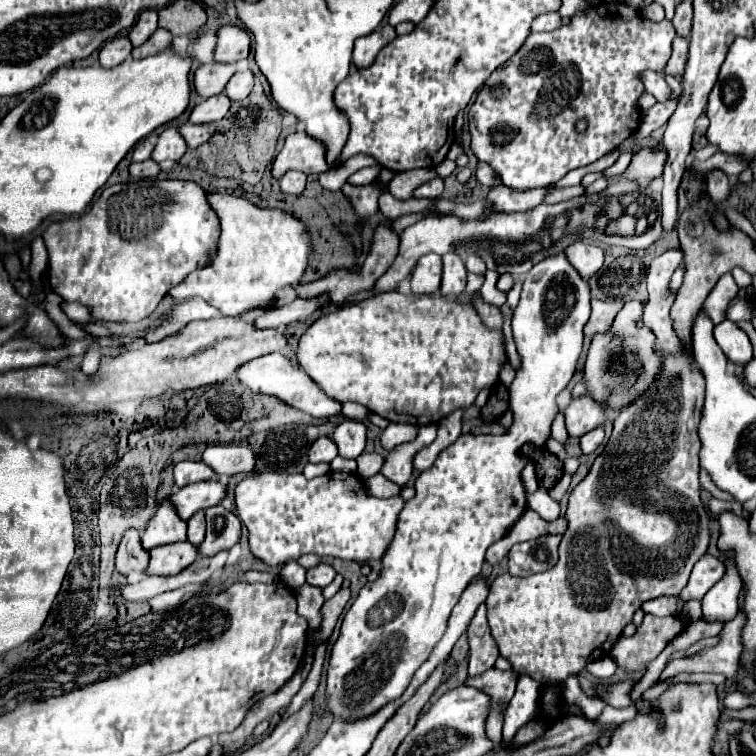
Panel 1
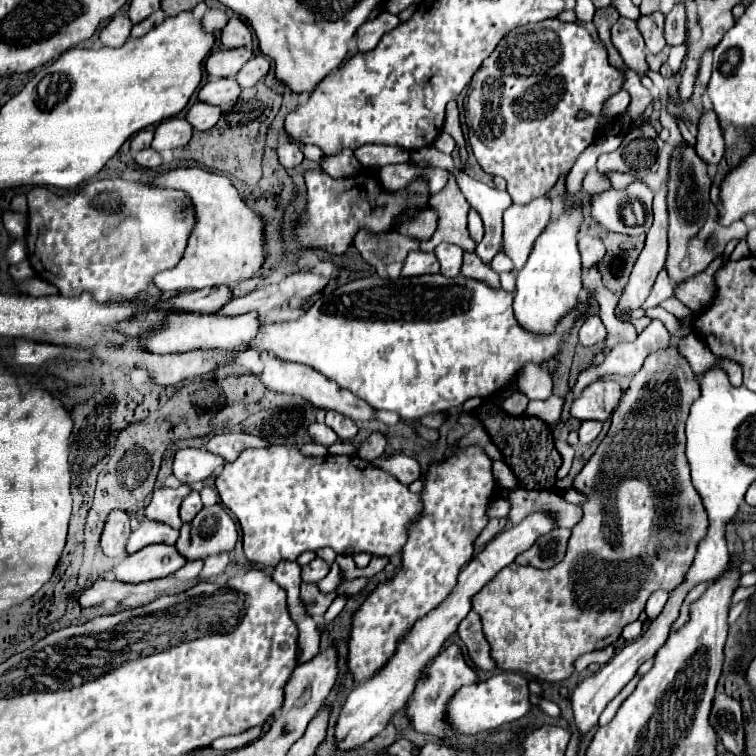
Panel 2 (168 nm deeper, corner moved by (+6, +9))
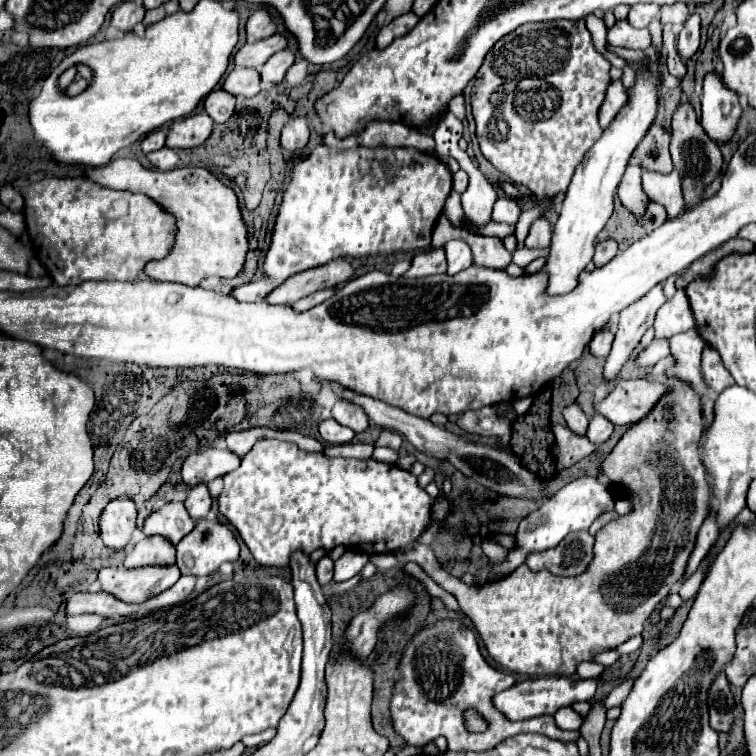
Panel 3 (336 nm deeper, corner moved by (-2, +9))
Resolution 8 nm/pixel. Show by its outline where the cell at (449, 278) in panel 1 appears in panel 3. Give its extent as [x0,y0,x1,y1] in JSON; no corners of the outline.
[444,240,472,276]

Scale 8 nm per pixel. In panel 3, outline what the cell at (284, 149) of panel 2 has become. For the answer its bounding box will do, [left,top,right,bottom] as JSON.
[282,116,310,152]

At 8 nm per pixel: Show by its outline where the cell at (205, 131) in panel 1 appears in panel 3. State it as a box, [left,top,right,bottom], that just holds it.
[204,88,236,124]

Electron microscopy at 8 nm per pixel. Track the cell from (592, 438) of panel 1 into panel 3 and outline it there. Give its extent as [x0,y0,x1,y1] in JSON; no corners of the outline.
[588,414,614,444]

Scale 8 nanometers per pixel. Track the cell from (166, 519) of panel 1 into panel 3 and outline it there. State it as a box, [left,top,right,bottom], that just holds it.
[124,538,176,568]

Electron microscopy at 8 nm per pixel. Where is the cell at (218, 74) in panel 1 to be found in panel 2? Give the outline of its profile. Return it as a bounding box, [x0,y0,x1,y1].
[204,48,252,78]

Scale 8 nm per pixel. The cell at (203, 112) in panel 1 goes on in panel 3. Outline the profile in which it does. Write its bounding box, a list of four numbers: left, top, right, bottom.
[222,68,260,96]

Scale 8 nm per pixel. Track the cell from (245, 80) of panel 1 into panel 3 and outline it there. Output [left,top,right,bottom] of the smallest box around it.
[260,50,296,82]

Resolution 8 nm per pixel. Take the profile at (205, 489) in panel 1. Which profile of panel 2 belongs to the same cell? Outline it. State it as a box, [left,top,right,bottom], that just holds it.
[144,484,192,528]

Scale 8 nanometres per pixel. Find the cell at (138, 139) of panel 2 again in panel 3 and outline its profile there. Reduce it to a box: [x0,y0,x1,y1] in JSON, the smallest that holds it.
[142,128,166,154]

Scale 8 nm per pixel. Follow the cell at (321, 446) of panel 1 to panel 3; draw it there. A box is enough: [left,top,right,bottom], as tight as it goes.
[320,418,356,444]

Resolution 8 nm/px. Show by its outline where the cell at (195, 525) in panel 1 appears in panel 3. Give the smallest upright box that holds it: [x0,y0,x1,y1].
[184,484,212,522]

